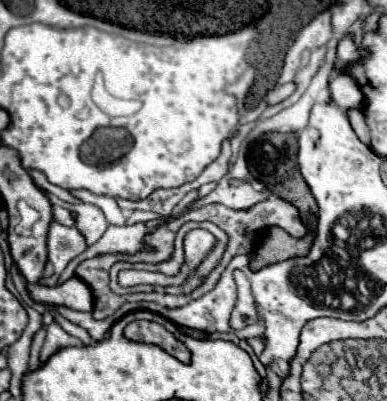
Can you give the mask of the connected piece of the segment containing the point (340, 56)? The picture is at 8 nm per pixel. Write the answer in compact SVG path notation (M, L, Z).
M347 35L347 37L343 37L343 39L339 41L339 49L337 49L337 67L339 67L341 71L343 71L345 65L357 61L359 55L355 55L355 51L357 51L357 47L355 47L355 43L353 43L353 37Z

